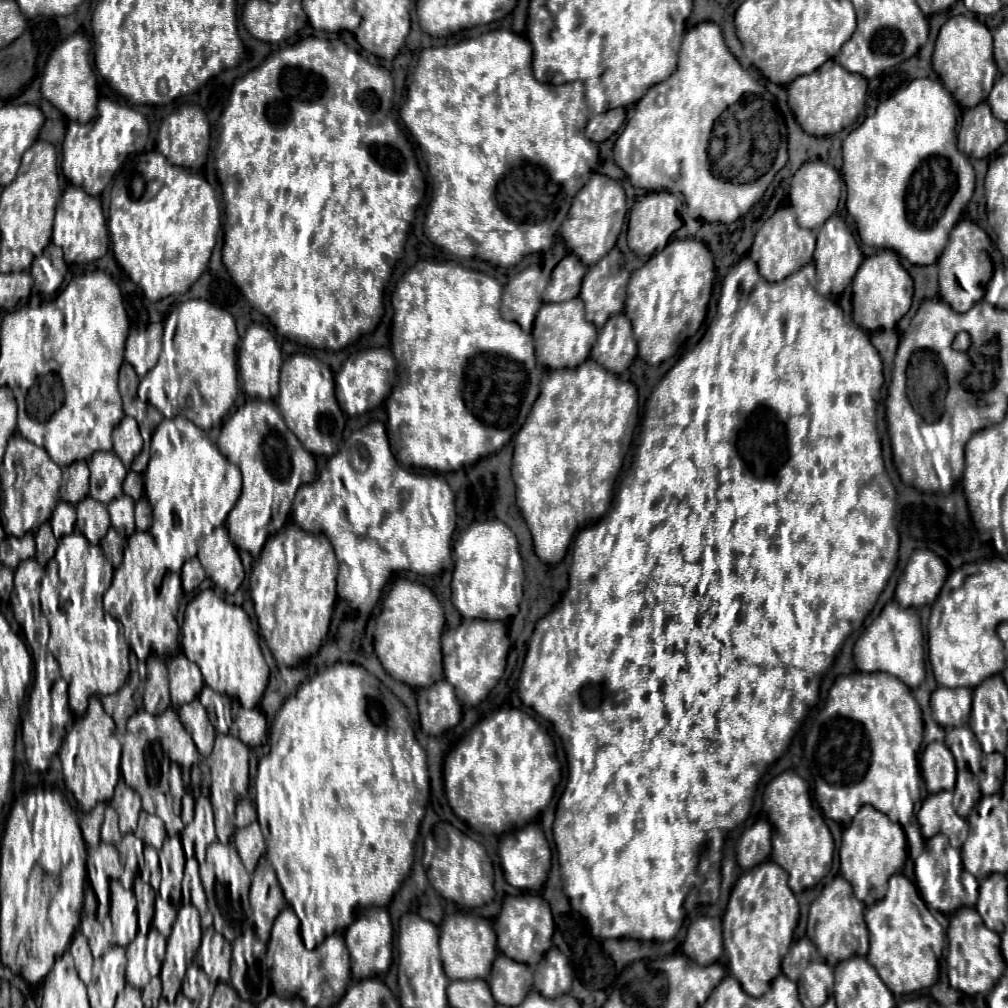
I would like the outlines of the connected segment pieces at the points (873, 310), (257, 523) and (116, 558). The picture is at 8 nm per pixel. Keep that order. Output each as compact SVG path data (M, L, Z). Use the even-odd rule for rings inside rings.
M881 250L875 256L865 258L852 280L851 289L853 320L867 332L893 330L897 322L909 312L913 300L913 280L899 264L899 258L893 250Z
M247 400L237 408L237 412L223 424L217 444L229 462L239 464L243 474L243 492L226 519L229 538L239 550L249 552L257 560L265 540L288 522L299 486L315 480L315 458L301 446L297 436L289 432L283 416L275 410L275 404L263 400Z
M109 528L105 542L107 542L107 546L109 546L113 566L117 568L117 566L121 564L121 560L123 560L123 546L125 546L125 540L123 540L123 538L113 530L113 528Z

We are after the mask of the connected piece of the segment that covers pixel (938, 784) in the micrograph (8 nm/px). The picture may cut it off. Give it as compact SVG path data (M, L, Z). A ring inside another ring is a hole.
M931 742L921 754L921 776L931 794L955 788L955 760L943 742Z

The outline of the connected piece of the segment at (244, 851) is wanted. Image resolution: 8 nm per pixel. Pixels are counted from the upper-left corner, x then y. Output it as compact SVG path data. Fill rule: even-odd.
M251 822L245 828L237 828L237 832L233 836L233 842L235 842L235 848L239 852L239 858L241 858L243 866L251 874L255 870L261 854L265 852L265 840L263 840L259 824Z

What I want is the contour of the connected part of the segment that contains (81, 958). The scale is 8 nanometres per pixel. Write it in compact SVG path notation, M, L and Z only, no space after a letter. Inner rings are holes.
M79 932L75 934L73 942L71 942L71 954L73 954L73 960L75 960L75 966L77 966L77 972L79 972L79 978L89 984L91 982L91 966L93 966L93 956L91 956L91 950L89 950L89 944L87 944L87 938Z

